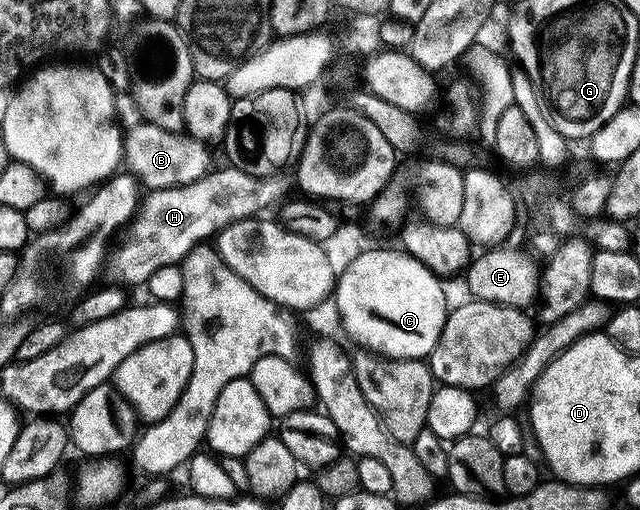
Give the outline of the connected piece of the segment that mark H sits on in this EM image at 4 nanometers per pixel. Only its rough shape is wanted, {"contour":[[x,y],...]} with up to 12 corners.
{"contour":[[225,166],[150,191],[113,268],[144,285],[269,200]]}

